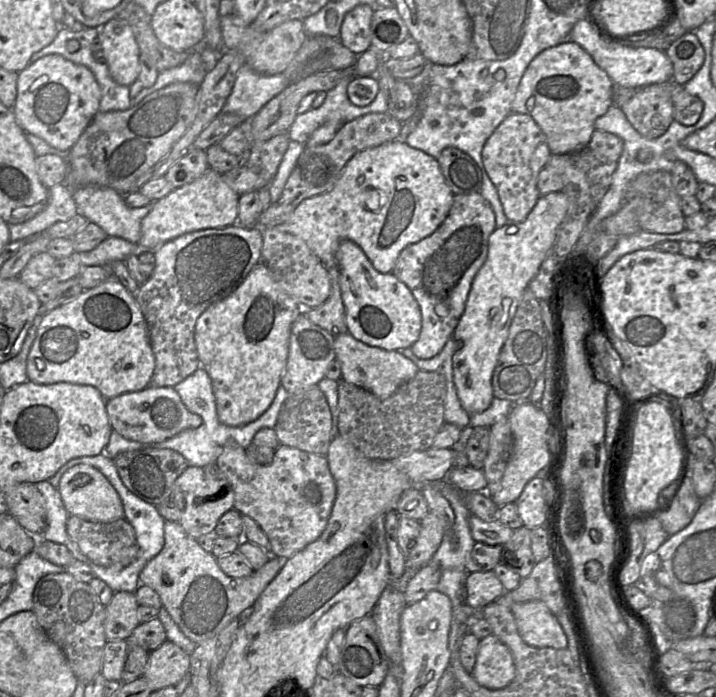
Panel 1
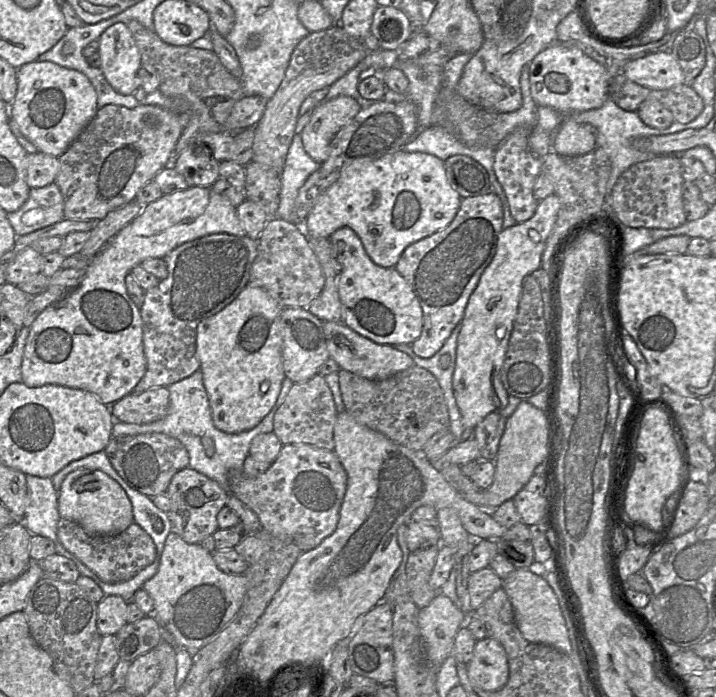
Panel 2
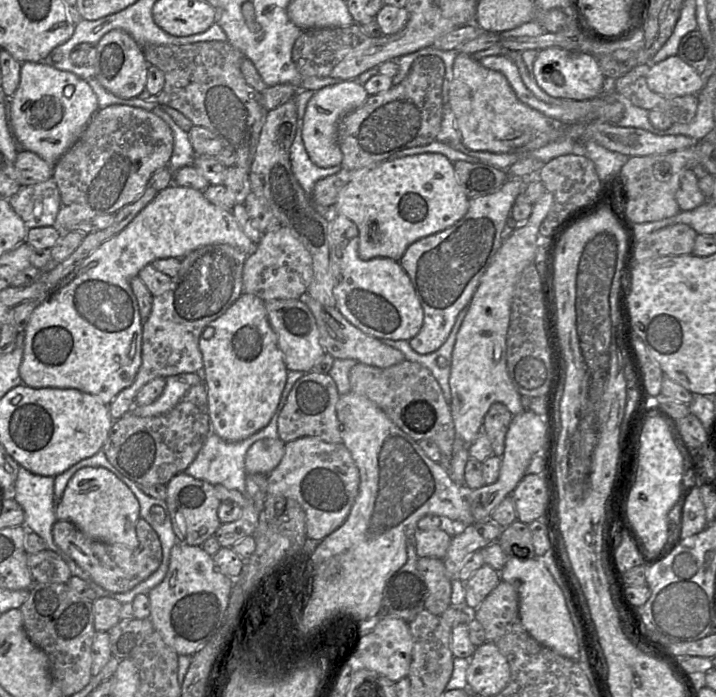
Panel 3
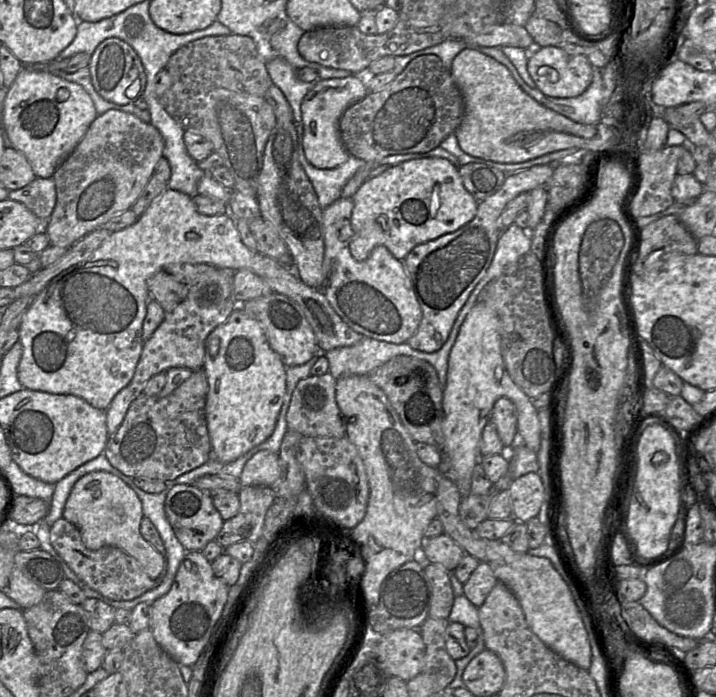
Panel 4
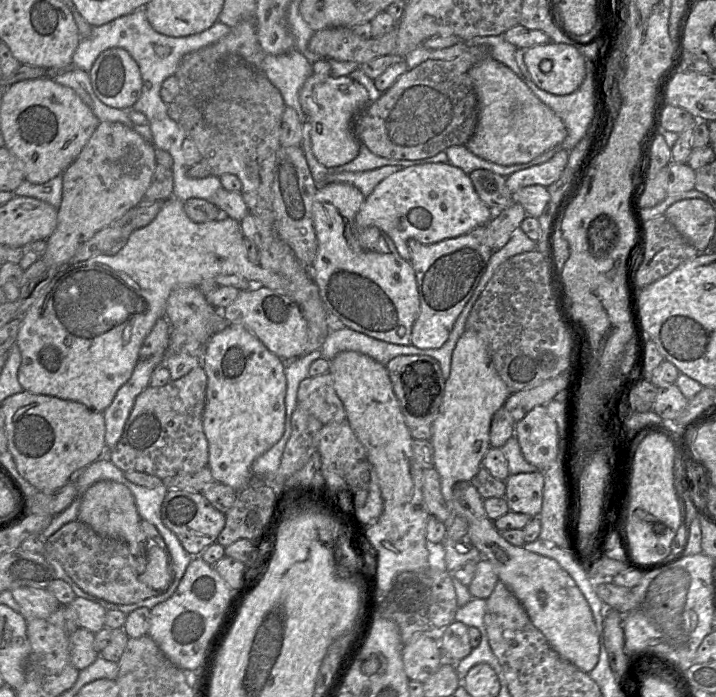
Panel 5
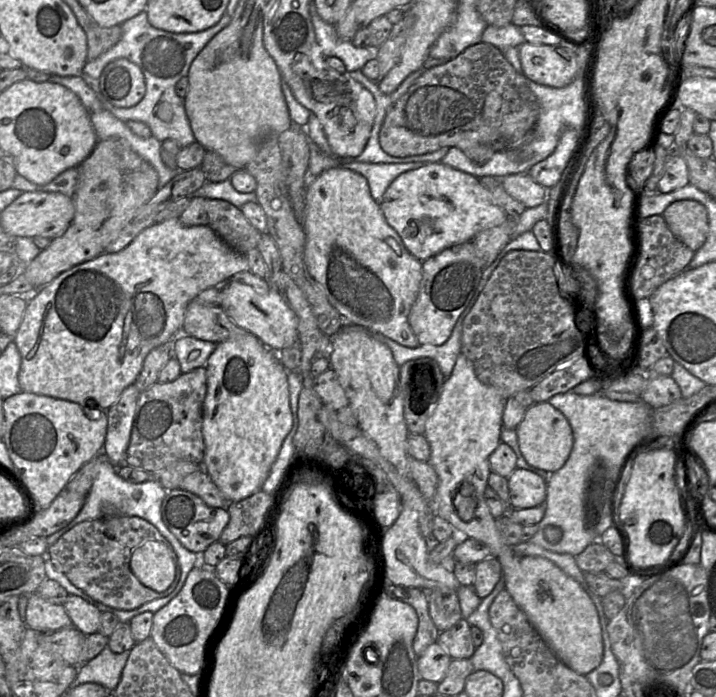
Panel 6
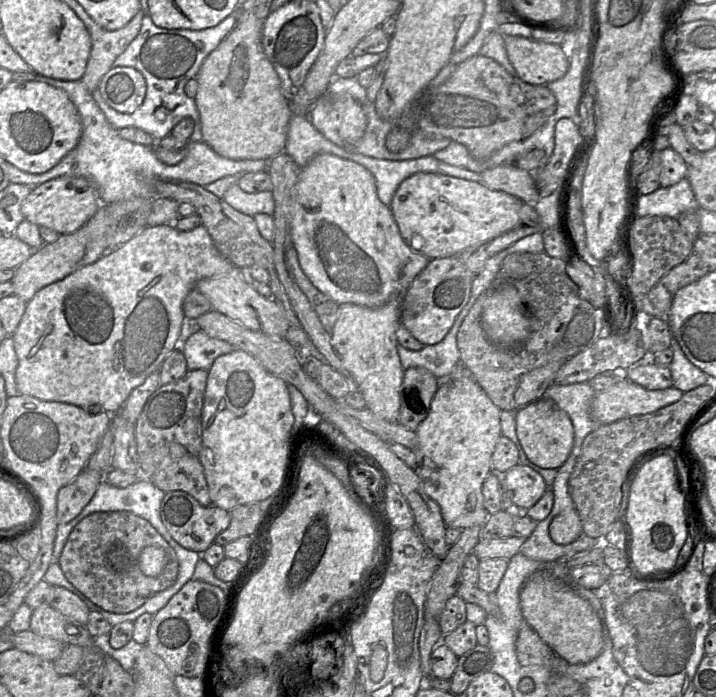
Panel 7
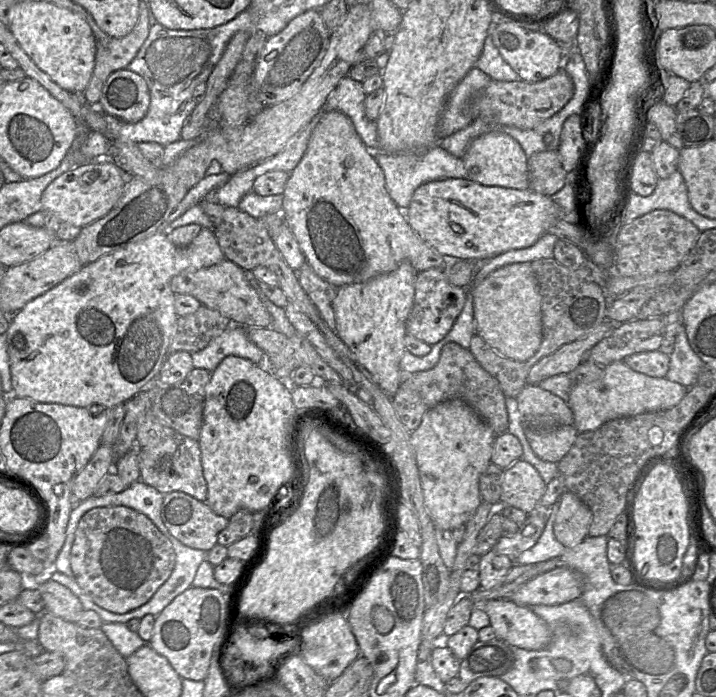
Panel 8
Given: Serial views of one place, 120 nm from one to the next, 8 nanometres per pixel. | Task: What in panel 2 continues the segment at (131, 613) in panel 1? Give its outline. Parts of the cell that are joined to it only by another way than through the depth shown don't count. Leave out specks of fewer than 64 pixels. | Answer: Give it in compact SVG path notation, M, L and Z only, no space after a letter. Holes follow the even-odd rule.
M105 595L98 602L97 629L101 636L116 635L127 624L128 601L120 596Z

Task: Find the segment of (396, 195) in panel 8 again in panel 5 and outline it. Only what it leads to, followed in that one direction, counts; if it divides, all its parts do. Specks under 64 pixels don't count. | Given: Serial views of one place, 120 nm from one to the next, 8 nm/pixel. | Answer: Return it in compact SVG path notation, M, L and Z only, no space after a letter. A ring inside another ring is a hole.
M385 165L369 171L331 174L325 177L323 185L337 182L348 183L359 189L367 197L382 180L402 168L400 165Z

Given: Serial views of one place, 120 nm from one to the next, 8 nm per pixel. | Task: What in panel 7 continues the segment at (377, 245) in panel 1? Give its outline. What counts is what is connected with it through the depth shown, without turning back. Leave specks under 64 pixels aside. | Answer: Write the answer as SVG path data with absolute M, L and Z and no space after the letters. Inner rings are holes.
M419 172L406 178L398 187L390 209L400 233L410 249L429 259L459 255L474 244L488 243L520 224L519 209L523 202L505 192L492 190L482 183L440 173Z

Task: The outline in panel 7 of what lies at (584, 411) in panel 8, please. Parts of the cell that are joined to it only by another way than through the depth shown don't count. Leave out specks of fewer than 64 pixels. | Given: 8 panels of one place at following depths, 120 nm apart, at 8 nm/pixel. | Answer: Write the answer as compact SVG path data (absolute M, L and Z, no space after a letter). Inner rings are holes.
M628 379L623 380L595 395L591 401L592 418L600 424L609 424L649 414L677 402L683 394L673 386L648 390Z

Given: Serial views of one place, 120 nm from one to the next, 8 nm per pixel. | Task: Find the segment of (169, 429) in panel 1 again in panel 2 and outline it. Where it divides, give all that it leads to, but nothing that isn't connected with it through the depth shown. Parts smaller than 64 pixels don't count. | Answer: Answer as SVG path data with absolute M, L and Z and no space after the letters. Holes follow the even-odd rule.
M158 387L140 394L129 394L110 406L110 409L115 421L148 424L164 418L169 404L168 387Z

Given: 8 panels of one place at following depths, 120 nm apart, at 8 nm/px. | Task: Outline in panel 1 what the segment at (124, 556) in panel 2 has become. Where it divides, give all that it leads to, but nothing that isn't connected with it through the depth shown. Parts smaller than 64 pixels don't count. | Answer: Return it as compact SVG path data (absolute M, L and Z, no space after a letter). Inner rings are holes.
M69 516L66 523L66 531L80 551L96 565L109 567L120 564L126 566L137 558L139 547L135 531L125 519L110 523L100 523L77 516Z

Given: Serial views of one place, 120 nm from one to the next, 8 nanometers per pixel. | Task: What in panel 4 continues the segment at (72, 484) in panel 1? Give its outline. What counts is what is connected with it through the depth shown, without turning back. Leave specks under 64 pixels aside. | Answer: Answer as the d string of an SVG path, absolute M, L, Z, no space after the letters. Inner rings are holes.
M107 471L90 472L78 479L62 515L62 518L78 528L88 549L98 550L104 546L122 549L138 561L149 577L155 579L163 570L164 557L141 535L143 517L142 503L136 492L121 478Z

